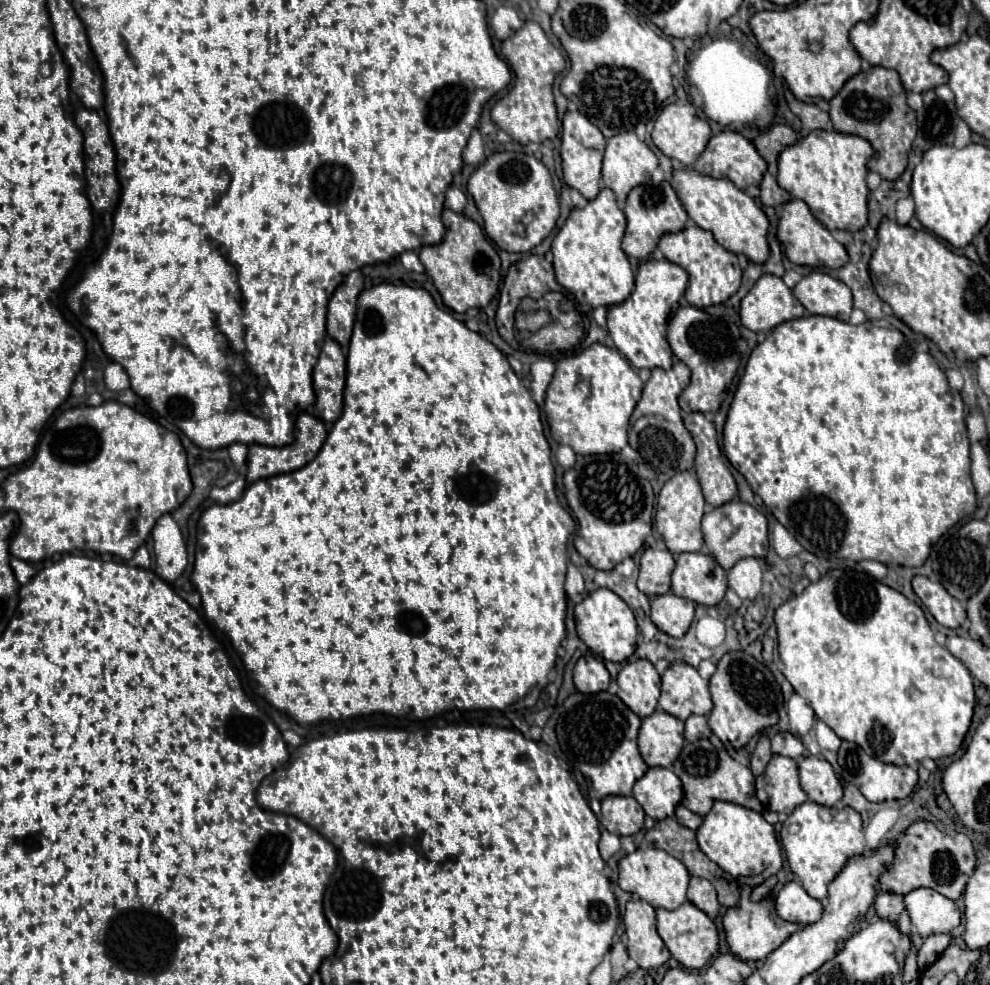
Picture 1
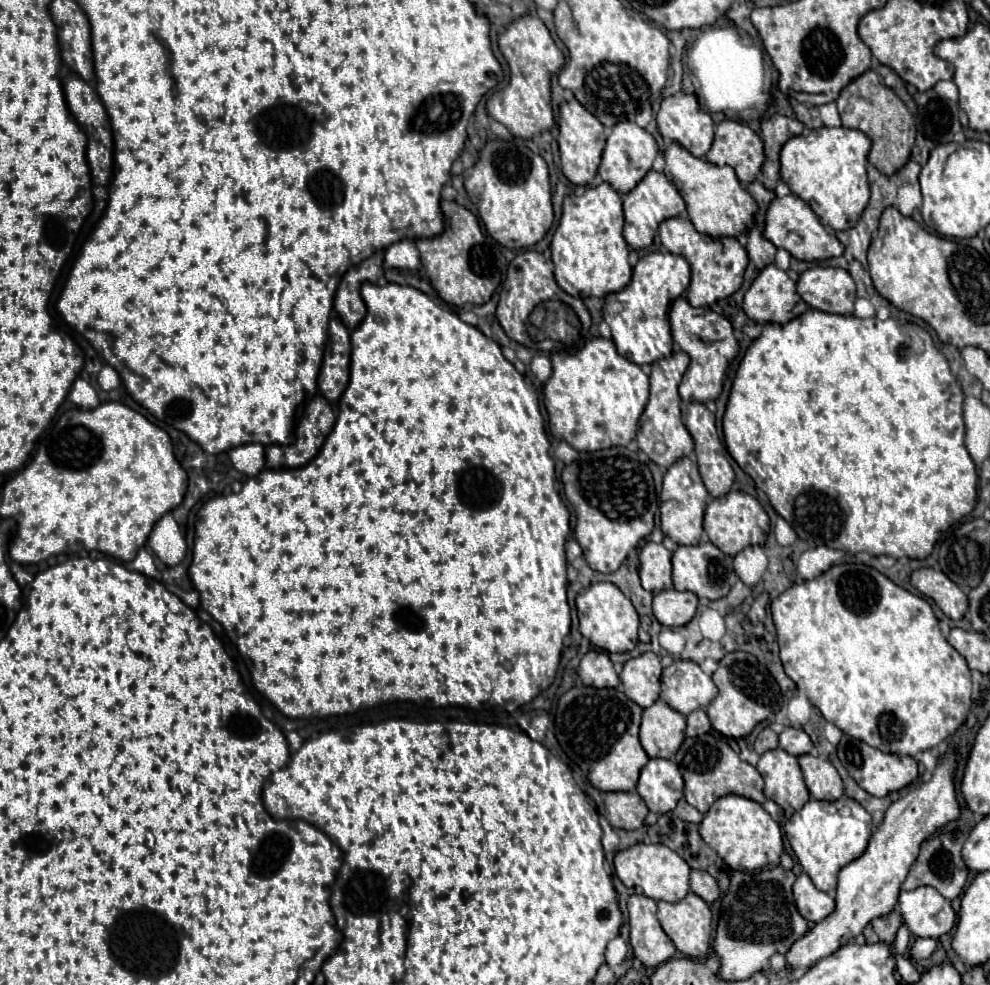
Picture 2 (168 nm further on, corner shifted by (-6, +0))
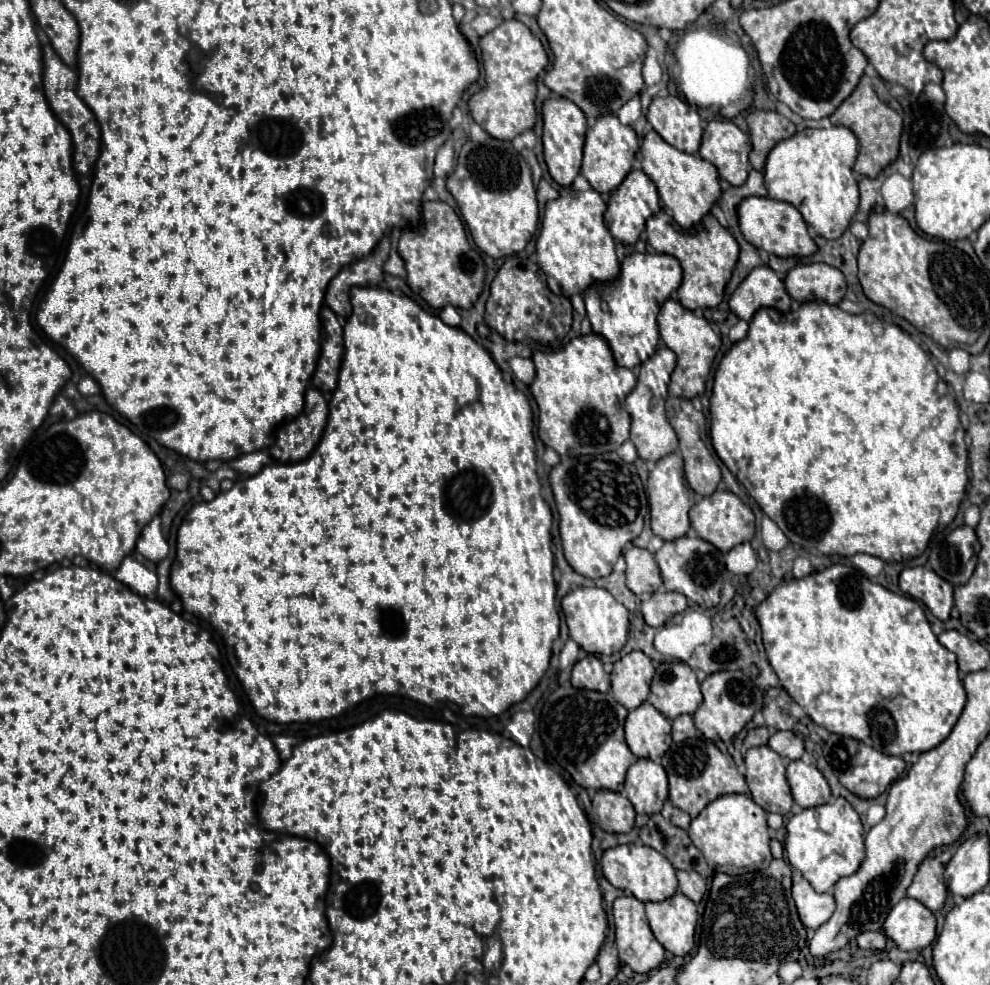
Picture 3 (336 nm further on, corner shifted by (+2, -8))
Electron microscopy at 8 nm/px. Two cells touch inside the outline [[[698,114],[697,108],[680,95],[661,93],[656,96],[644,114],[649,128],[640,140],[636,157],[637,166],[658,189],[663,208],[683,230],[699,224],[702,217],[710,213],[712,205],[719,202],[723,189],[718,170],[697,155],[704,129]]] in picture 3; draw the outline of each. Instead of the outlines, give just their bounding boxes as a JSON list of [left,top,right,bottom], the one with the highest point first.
[[644,93,704,154],[636,129,723,230]]

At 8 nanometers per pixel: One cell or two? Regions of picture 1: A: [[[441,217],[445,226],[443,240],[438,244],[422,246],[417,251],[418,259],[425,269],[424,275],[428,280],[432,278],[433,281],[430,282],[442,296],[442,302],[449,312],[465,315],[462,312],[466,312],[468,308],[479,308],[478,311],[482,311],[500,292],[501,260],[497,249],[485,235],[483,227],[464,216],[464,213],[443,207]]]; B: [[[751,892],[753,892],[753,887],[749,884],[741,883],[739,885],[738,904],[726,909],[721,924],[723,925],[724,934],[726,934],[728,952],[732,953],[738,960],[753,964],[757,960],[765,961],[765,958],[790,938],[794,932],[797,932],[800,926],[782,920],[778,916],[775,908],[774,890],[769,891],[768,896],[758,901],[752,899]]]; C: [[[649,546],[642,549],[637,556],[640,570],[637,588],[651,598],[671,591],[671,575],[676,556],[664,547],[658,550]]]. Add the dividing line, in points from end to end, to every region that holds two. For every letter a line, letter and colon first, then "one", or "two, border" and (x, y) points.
A: one
B: one
C: one

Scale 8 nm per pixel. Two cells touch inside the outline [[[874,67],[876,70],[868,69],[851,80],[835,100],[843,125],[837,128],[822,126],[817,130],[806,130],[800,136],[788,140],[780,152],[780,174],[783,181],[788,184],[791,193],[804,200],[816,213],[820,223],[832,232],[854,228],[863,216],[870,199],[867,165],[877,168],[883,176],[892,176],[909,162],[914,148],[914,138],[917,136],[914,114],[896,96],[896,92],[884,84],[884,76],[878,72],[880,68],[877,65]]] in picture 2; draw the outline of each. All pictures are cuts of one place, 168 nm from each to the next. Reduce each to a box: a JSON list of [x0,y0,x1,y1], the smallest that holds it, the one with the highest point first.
[[835,65,917,176],[780,126,872,231]]

